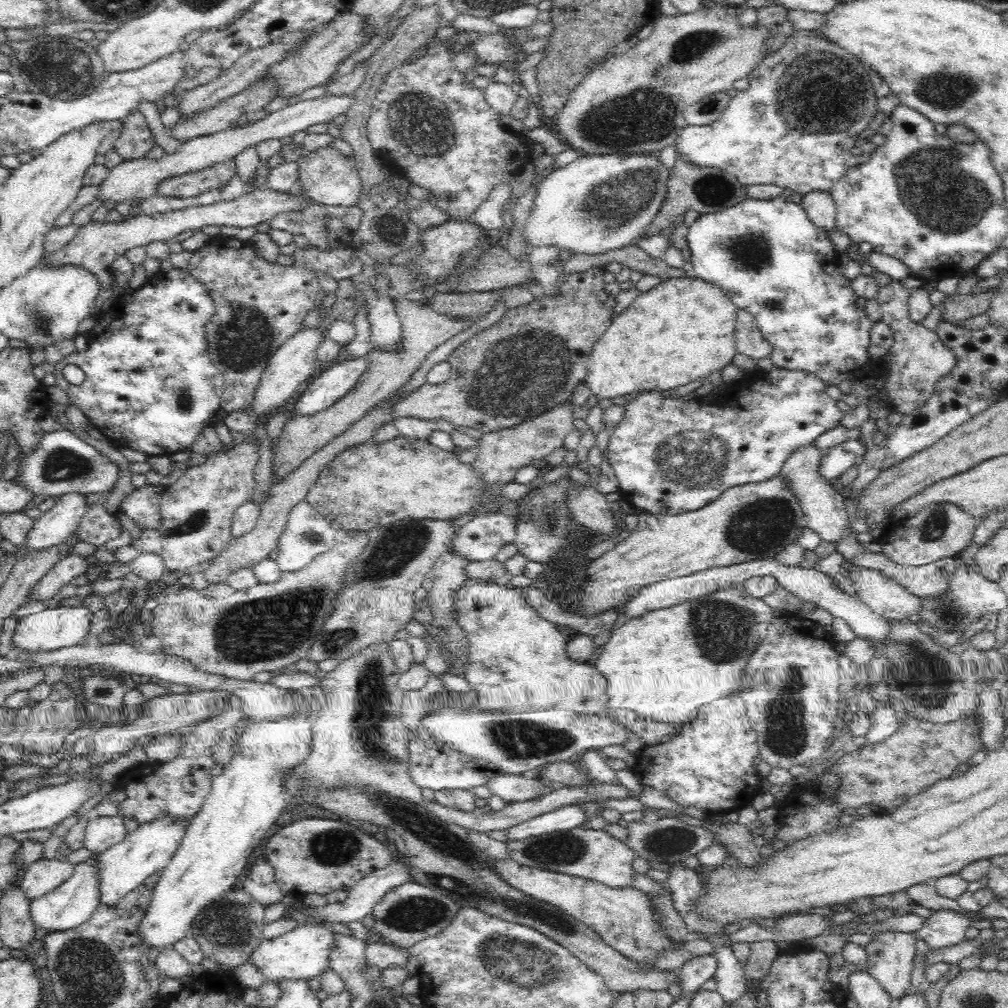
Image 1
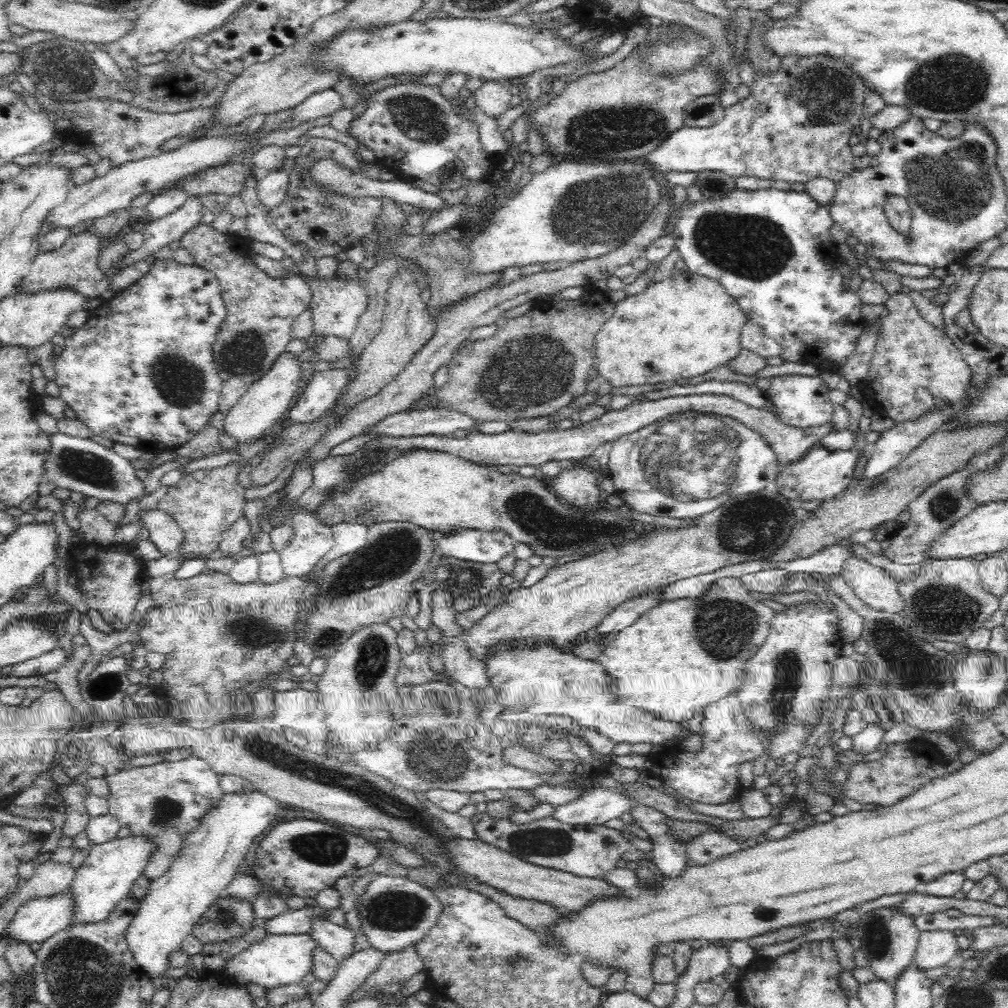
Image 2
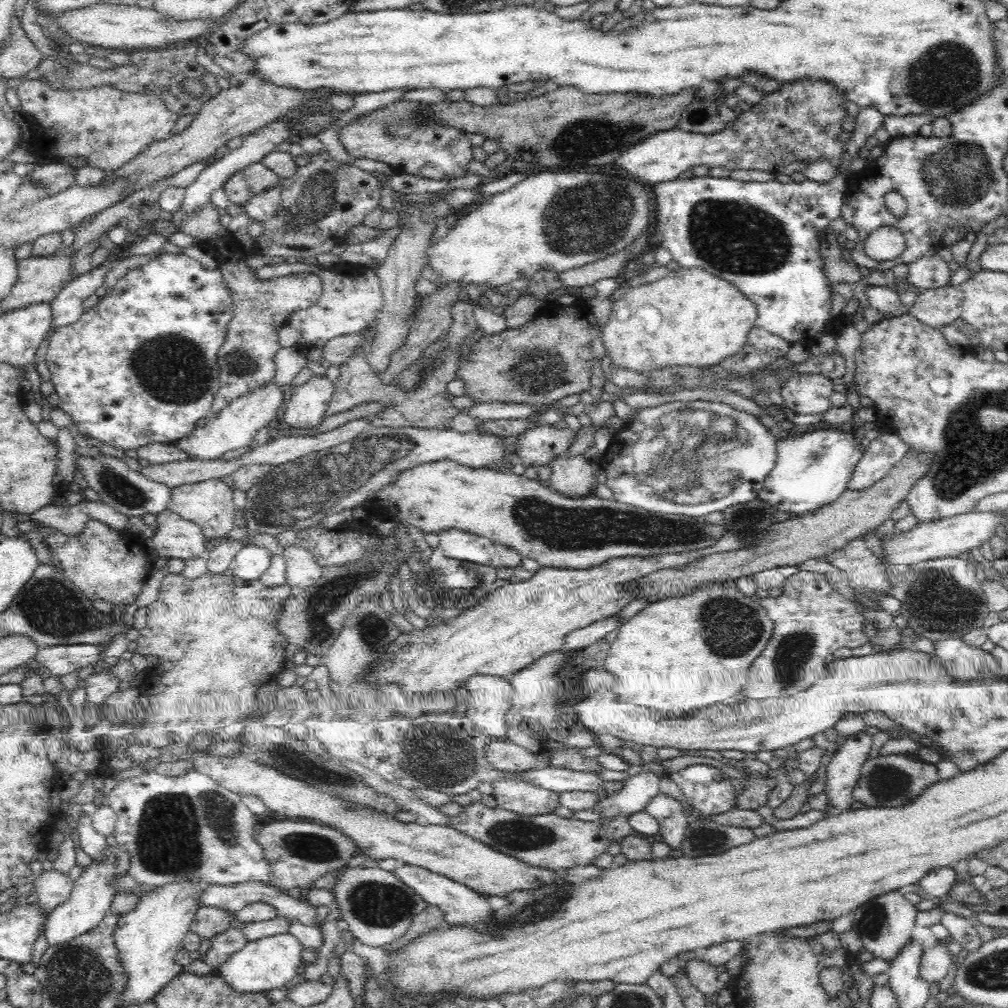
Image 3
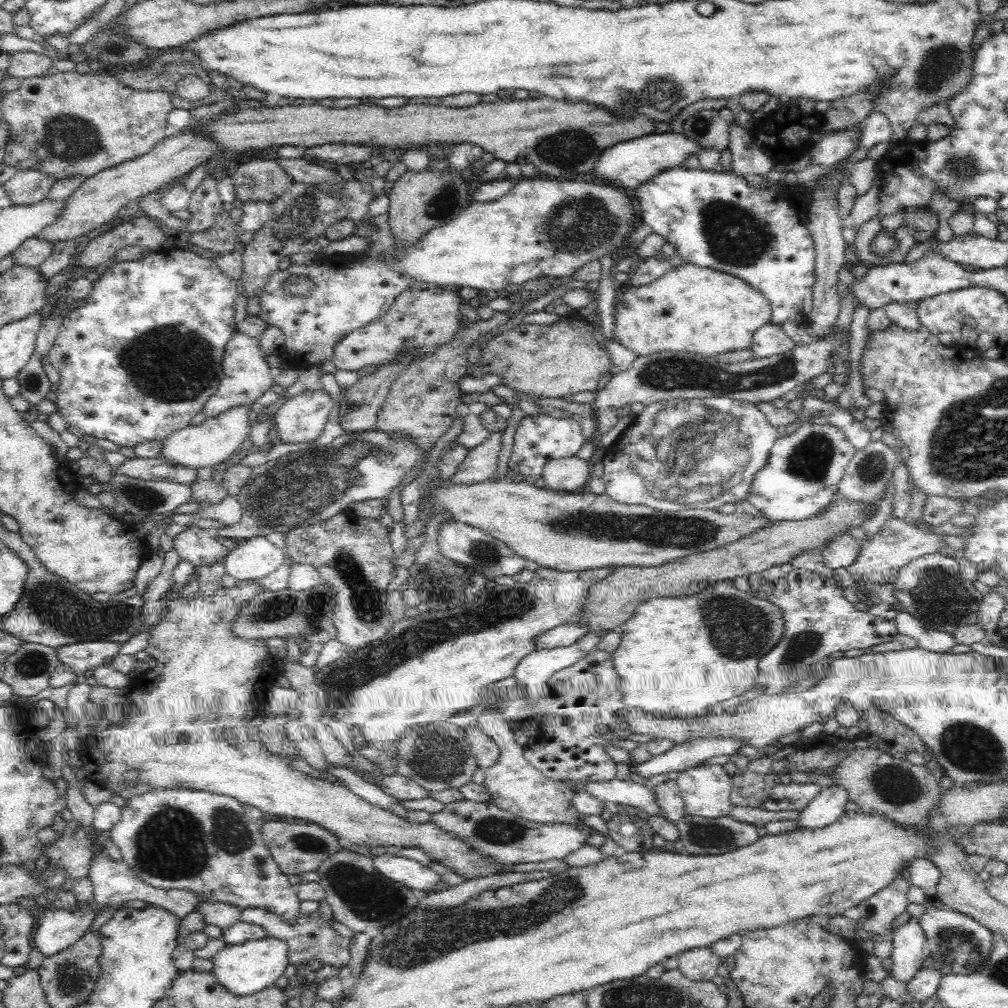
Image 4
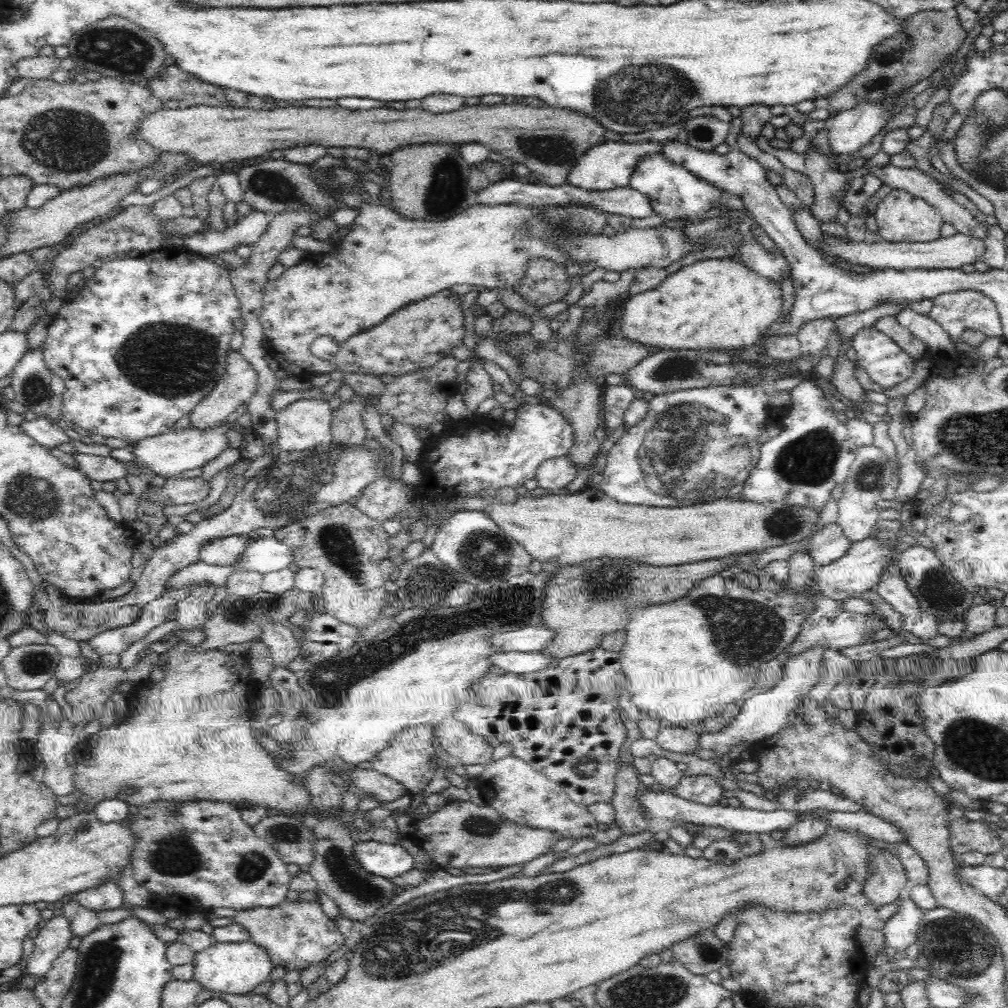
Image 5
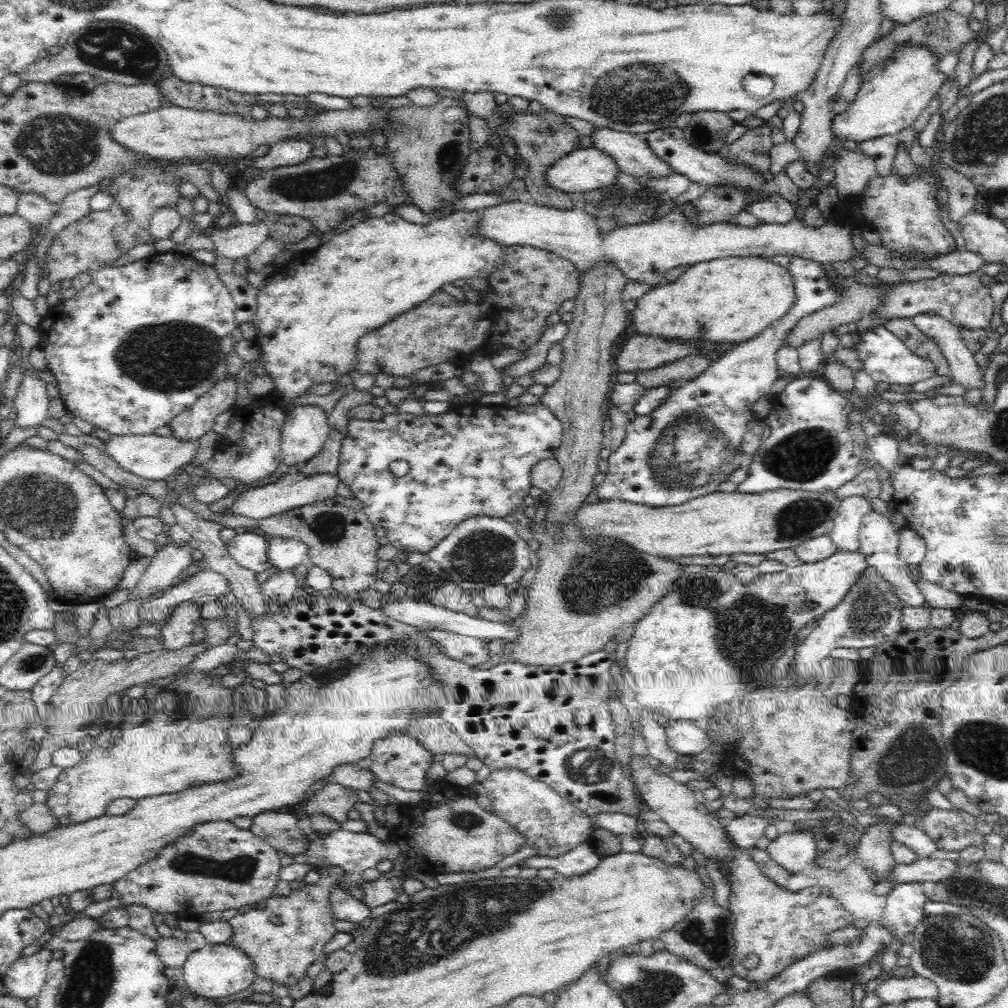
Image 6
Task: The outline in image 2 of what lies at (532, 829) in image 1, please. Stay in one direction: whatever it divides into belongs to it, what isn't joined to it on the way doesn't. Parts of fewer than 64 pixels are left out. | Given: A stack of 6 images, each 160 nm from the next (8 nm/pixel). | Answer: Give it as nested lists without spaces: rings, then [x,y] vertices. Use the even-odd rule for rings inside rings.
[[[592,790],[582,798],[563,803],[548,816],[562,824],[600,826],[606,820],[618,818],[634,805],[627,796],[612,790]]]

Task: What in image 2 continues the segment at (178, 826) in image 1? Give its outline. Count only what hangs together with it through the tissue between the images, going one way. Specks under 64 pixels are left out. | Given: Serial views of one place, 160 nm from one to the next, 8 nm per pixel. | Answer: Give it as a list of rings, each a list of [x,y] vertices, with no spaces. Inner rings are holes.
[[[149,836],[116,838],[107,843],[91,845],[88,855],[76,871],[71,882],[75,907],[73,922],[76,924],[100,922],[128,895],[134,882],[143,874],[146,863],[157,851],[157,844]]]

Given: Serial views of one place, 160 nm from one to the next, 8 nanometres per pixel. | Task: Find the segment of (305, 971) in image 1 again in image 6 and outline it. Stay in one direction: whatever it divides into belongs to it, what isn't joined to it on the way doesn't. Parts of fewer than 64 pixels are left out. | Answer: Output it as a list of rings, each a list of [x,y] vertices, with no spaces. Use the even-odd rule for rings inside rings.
[[[212,943],[206,944],[204,948],[196,952],[191,952],[179,972],[182,983],[189,989],[189,992],[211,1000],[238,994],[250,987],[258,978],[254,961],[246,952],[231,945]]]

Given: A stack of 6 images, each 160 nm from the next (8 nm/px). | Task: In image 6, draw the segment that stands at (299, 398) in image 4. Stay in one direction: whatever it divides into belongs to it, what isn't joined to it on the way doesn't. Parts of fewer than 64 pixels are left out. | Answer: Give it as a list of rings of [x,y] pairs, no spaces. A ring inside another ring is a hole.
[[[318,405],[292,408],[280,428],[280,450],[285,466],[306,464],[322,450],[331,427]]]

